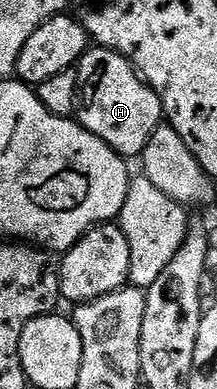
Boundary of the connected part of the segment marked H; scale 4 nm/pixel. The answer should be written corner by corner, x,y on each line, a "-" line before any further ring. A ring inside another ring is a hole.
96,46
88,50
87,54
77,64
79,72
79,106
77,108
77,122
89,133
101,137
105,145
112,147
119,155
124,157
142,156
149,137
164,122
163,100
150,85
143,82
142,75
136,71
135,66
124,55
110,51
107,47

